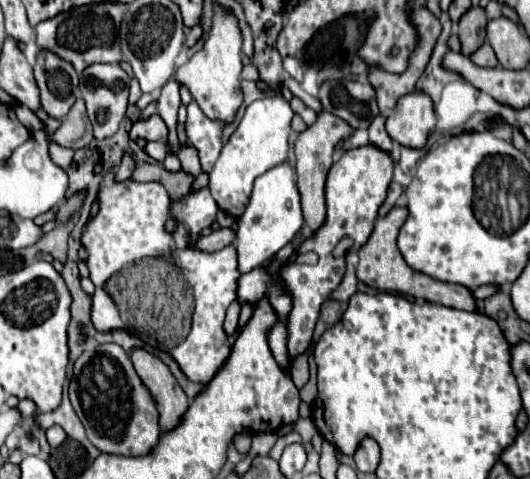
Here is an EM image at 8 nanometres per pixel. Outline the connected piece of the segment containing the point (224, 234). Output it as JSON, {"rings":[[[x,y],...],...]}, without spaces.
{"rings":[[[218,228],[218,230],[212,230],[208,236],[204,234],[202,238],[198,238],[196,246],[200,250],[206,250],[206,252],[214,252],[214,250],[220,250],[228,244],[232,244],[236,238],[236,232],[232,228]]]}

